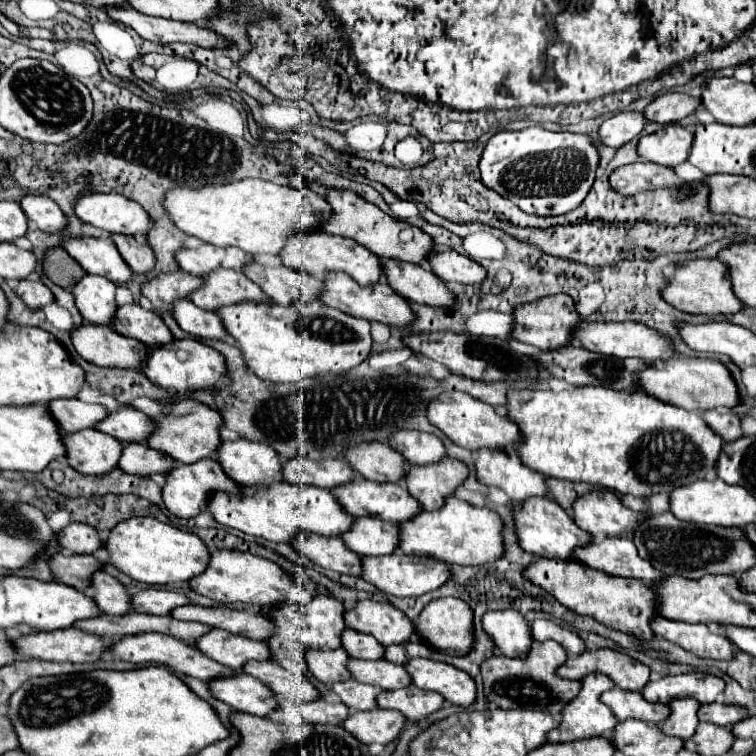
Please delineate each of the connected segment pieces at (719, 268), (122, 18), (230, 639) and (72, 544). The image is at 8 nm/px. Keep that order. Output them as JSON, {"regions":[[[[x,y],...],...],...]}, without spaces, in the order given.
{"regions":[[[[693,259],[679,263],[675,275],[663,291],[663,297],[679,311],[691,315],[733,315],[743,307],[741,299],[733,293],[733,285],[729,285],[729,267],[719,259]]],[[[105,7],[105,13],[127,27],[131,27],[137,35],[141,35],[147,41],[153,43],[197,43],[201,47],[225,47],[227,41],[221,39],[215,31],[199,27],[195,23],[181,23],[181,21],[169,21],[163,17],[149,17],[145,13],[139,13],[131,7]]],[[[211,629],[195,641],[195,649],[207,657],[221,661],[229,669],[241,669],[249,659],[269,659],[271,653],[263,641],[253,641],[247,637],[237,637],[225,629]]],[[[69,523],[65,529],[57,533],[57,543],[67,553],[93,553],[95,549],[103,547],[97,531],[85,523]]]]}

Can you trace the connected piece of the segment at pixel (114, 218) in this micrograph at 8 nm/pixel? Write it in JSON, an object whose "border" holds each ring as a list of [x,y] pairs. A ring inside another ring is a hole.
{"border":[[[117,193],[81,195],[75,203],[75,213],[81,221],[121,235],[147,235],[153,219],[137,201]]]}

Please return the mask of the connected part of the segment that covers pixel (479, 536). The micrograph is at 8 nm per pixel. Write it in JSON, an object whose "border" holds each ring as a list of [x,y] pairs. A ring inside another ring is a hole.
{"border":[[[449,497],[445,507],[439,511],[425,511],[415,519],[401,525],[401,543],[399,551],[405,555],[429,555],[445,563],[457,565],[485,565],[499,561],[505,553],[503,543],[503,519],[491,509],[479,509],[461,501],[457,497]]]}

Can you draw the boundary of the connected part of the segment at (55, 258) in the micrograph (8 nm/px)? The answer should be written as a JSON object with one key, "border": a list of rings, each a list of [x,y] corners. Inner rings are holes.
{"border":[[[49,249],[43,261],[43,273],[63,289],[73,289],[81,277],[85,277],[85,269],[65,253],[65,249]]]}

